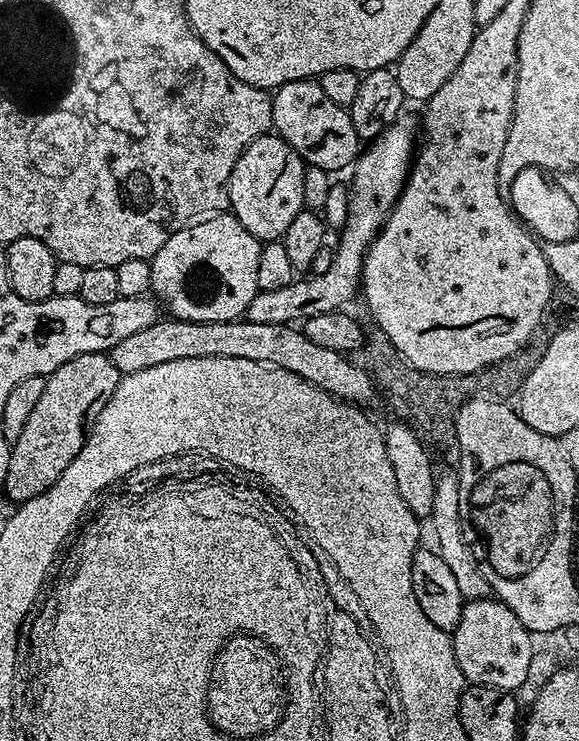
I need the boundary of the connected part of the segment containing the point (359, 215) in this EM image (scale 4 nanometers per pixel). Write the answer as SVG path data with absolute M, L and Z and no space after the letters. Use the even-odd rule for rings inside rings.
M407 118L394 121L371 141L356 157L350 169L350 195L348 197L348 217L345 226L338 232L340 241L334 244L334 255L330 270L321 276L293 279L290 286L282 290L259 291L250 302L246 319L250 322L270 322L271 324L292 324L309 320L314 314L326 314L343 309L352 295L362 288L364 255L381 228L392 213L408 173L414 163L414 153L418 148L418 124ZM308 279L308 280L304 280Z

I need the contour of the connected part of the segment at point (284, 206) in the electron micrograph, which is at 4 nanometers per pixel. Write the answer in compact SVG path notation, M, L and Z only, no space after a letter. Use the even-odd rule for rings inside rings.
M279 135L259 136L258 139L250 141L228 179L228 206L231 215L236 216L238 222L242 222L242 226L246 226L250 234L254 234L254 238L262 242L279 241L286 234L290 222L294 222L296 215L305 207L303 196L305 169L306 165L300 155L285 140L280 139Z

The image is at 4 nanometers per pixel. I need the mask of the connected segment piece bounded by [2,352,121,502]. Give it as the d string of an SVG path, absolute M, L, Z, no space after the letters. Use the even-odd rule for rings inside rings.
M103 352L75 356L51 372L46 378L46 390L42 390L42 399L35 404L22 434L11 441L2 492L15 502L23 502L38 498L38 494L50 490L54 482L62 478L62 470L74 462L74 454L82 450L88 429L98 414L102 414L102 406L110 402L120 377L120 371L114 366L111 355Z

